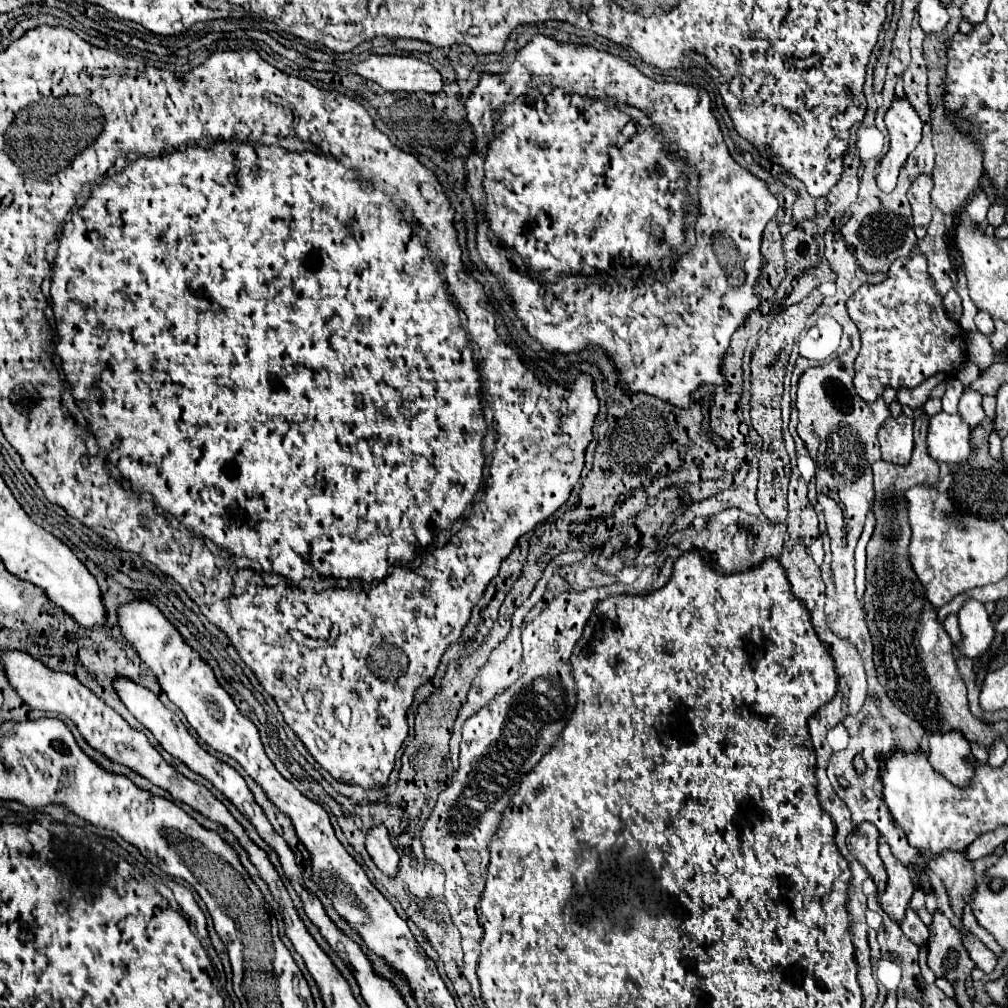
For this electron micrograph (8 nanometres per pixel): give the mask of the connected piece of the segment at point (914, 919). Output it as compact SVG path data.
M907 910L907 916L905 920L901 922L901 930L905 932L905 936L909 940L913 940L917 946L925 946L927 944L927 938L929 938L929 928L921 922L921 918L917 916L915 910Z

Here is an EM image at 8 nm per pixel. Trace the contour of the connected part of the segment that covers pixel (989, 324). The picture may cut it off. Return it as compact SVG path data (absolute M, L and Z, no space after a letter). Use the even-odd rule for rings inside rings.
M979 312L975 316L975 324L977 324L979 332L983 332L983 334L991 334L993 332L993 320L991 320L991 316L987 312Z

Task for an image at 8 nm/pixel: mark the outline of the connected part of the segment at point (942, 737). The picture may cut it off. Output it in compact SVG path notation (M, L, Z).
M959 730L955 732L937 732L931 736L929 742L929 760L931 766L943 774L947 780L955 782L955 786L965 786L967 780L973 776L973 768L969 766L971 748L967 738Z

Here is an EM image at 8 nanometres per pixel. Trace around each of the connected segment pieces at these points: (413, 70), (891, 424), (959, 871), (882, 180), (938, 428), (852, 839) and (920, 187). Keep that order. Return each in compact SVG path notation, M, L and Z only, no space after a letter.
M371 56L359 62L353 72L389 92L439 92L443 88L441 74L431 64L411 56Z
M901 414L899 418L887 418L879 428L879 444L881 444L881 458L891 464L907 464L911 460L911 450L915 448L913 442L913 420Z
M943 852L935 860L929 862L929 868L943 880L945 888L949 890L951 904L957 916L961 916L965 904L973 896L973 890L977 886L975 882L975 870L973 862L965 858L963 852Z
M895 96L889 110L885 112L885 124L891 142L889 142L889 152L881 160L877 186L883 192L891 192L897 184L901 166L921 140L921 120L905 96L903 98Z
M939 412L929 420L927 444L929 454L937 462L963 462L971 454L971 426L959 414Z
M869 822L855 826L855 830L847 836L849 852L861 862L861 866L865 866L869 870L879 892L883 892L885 884L887 884L887 872L877 854L877 842L879 842L879 832Z
M919 176L909 188L909 202L911 202L911 208L913 208L917 238L925 236L927 226L931 222L931 198L929 198L931 190L933 190L931 176Z

